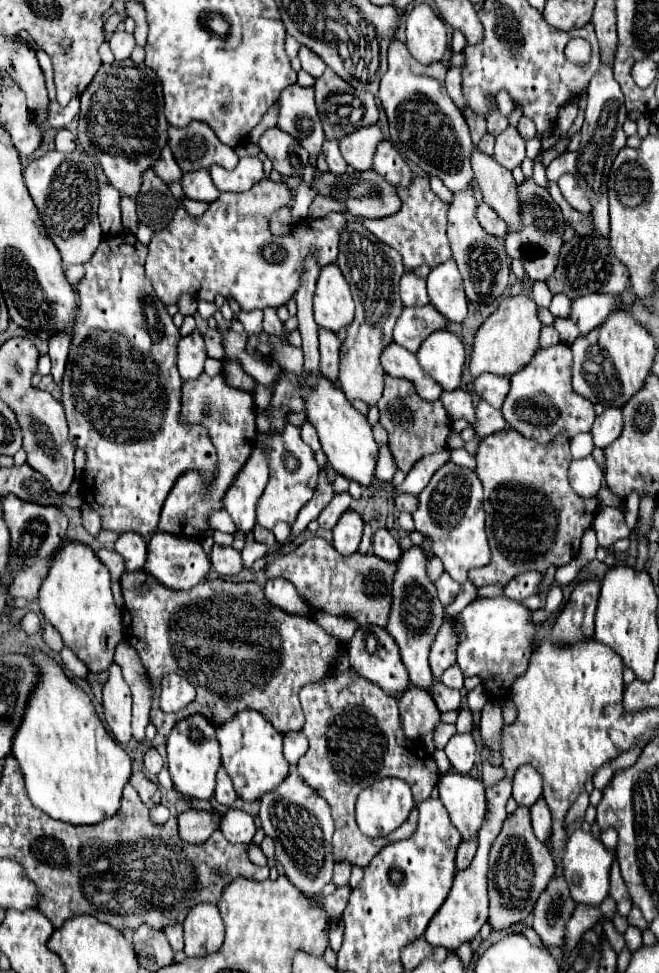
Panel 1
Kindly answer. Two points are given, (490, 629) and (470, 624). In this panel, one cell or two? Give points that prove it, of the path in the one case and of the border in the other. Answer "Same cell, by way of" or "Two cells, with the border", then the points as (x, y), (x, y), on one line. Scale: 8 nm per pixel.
Same cell, by way of (480, 624)

